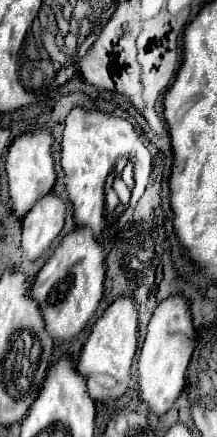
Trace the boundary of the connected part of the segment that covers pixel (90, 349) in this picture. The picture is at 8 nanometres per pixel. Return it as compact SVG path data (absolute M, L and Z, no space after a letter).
M120 296L96 320L80 352L80 360L76 364L76 370L86 378L88 394L94 400L106 400L106 398L116 400L128 390L130 366L134 360L136 346L138 346L138 306L134 298Z

